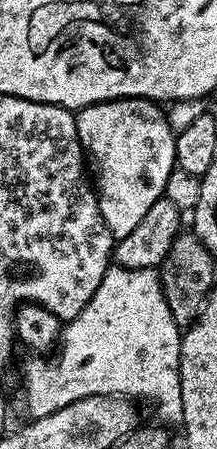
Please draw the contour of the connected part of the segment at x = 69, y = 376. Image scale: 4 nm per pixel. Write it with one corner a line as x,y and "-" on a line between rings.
114,264
109,270
104,272
104,280
100,280
100,288
96,288
96,292
92,296
92,300
88,300
88,304
84,304
84,308
75,318
69,319
65,323
62,336
60,339
60,351
62,355
58,358
58,366
30,366
26,370
26,402
30,405
31,415
34,418
43,418
52,412
56,412
60,408
64,408
68,404
72,404
76,400
84,400
88,396
108,396
109,394
117,394
120,398
129,398
131,400
139,400
138,398
147,398
148,401
154,402
154,414
159,423
170,424
166,422
181,423
182,420
182,381
180,380
180,344
182,343
182,334
180,333
180,324
172,316
172,312
168,308
168,304
164,300
164,292
162,291
162,280
157,269
153,270
133,270
132,268
124,268
123,266

